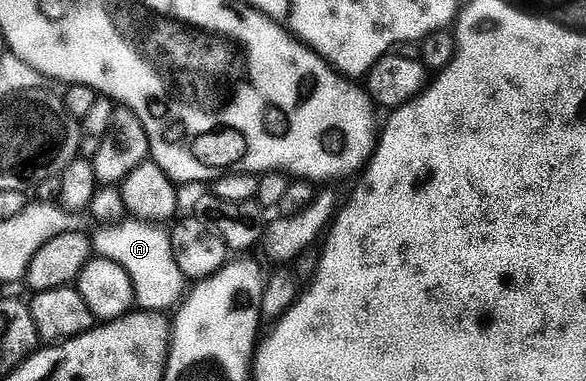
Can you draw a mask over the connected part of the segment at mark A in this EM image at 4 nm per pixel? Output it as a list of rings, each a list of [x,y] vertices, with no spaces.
[[[127,220],[99,231],[92,238],[97,257],[112,260],[128,272],[134,285],[135,301],[143,311],[170,312],[183,301],[188,290],[188,279],[180,272],[180,264],[176,264],[176,256],[172,252],[170,235],[161,225]]]

